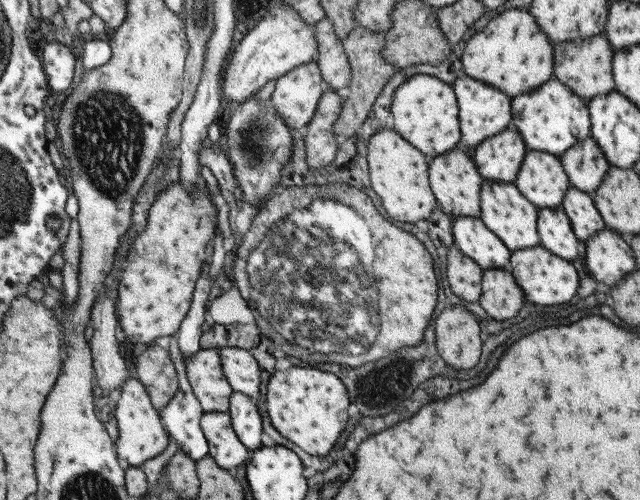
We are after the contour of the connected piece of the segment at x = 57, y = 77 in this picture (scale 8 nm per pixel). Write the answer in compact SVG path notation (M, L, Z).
M56 42L47 43L41 50L42 67L50 90L62 92L74 82L75 56L66 45Z

